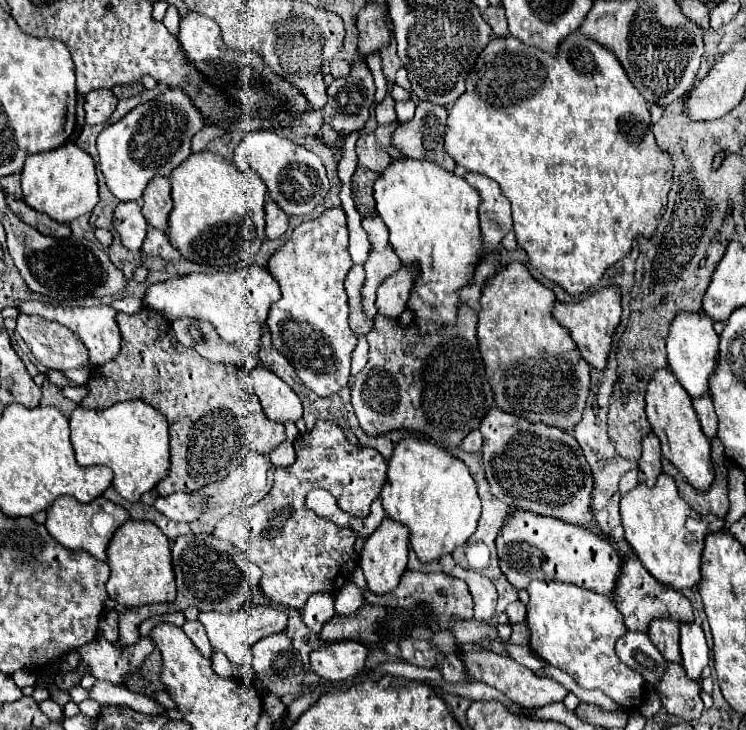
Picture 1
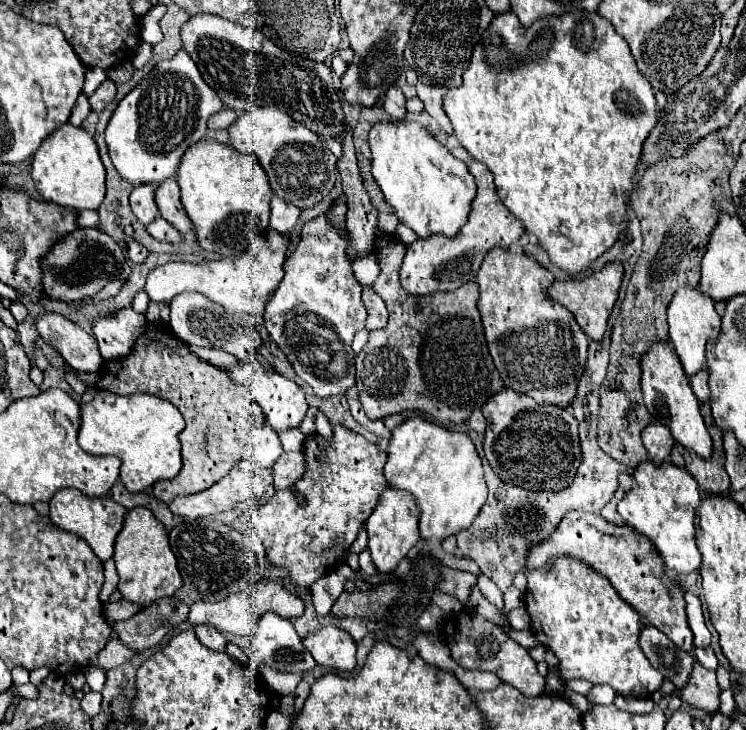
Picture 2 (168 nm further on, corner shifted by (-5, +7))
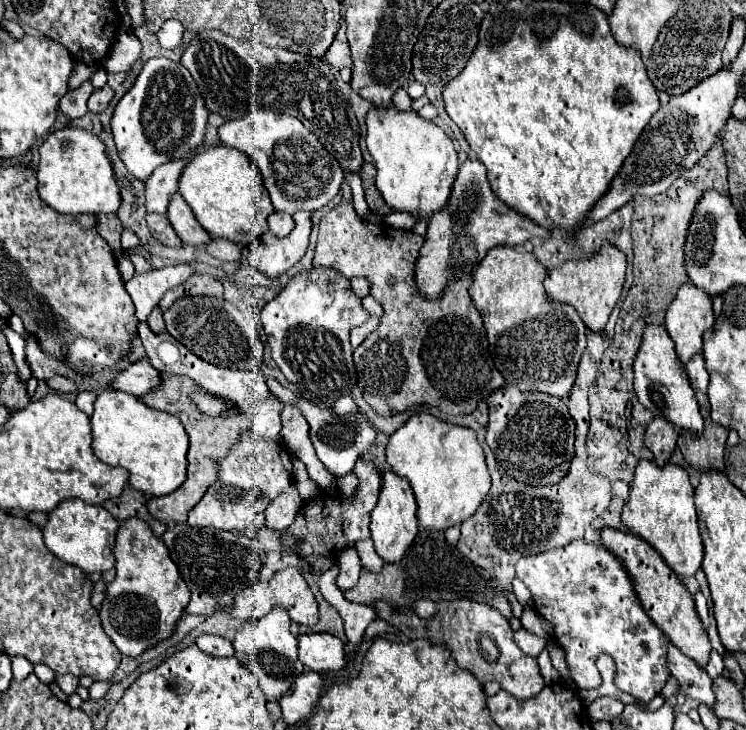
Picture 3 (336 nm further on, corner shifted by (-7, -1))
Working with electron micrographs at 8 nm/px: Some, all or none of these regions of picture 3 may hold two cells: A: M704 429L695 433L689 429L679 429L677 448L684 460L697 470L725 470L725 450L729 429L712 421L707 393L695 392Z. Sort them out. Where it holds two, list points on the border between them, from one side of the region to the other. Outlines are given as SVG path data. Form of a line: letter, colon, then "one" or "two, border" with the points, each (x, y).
A: one

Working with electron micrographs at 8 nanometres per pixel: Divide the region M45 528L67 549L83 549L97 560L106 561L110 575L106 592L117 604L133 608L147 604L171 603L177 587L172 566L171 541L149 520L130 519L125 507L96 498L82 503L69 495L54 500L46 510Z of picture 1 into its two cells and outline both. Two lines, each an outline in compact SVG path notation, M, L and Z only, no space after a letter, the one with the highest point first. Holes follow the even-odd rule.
M63 495L54 500L46 510L45 528L49 534L67 549L83 549L97 560L106 561L108 544L115 535L115 531L130 520L130 514L125 507L106 500L105 497L96 498L93 502L82 503L69 495Z
M130 519L111 538L106 551L110 575L106 592L117 604L133 608L147 604L171 603L177 587L172 566L171 541L149 520Z

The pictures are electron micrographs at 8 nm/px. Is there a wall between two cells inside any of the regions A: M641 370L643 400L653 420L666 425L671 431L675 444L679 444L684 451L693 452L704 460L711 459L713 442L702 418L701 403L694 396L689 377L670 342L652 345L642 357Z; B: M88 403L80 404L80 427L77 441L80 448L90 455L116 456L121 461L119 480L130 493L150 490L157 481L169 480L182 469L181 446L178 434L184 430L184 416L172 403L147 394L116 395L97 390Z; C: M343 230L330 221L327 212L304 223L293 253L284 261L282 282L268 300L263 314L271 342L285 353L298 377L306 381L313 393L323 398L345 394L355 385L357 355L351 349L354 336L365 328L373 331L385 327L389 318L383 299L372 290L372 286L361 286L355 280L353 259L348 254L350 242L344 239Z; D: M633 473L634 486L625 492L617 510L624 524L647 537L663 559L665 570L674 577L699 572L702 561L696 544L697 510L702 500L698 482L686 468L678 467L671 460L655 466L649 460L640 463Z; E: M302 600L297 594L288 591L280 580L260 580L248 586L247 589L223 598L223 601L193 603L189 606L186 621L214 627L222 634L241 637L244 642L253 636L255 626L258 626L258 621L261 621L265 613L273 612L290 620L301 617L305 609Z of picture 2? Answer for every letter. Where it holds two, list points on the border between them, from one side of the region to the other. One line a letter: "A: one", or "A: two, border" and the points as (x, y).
A: one
B: one
C: two, border (362, 286), (360, 298), (366, 312), (366, 327)
D: one
E: one

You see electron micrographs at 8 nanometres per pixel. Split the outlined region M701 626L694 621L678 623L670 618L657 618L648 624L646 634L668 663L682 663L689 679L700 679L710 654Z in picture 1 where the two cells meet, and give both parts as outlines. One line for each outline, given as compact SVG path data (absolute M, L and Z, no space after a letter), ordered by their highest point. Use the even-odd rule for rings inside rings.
M659 617L649 622L646 634L668 663L682 663L680 623L670 618Z
M694 621L680 623L680 649L682 666L689 679L700 679L700 672L707 667L710 654L701 626Z

